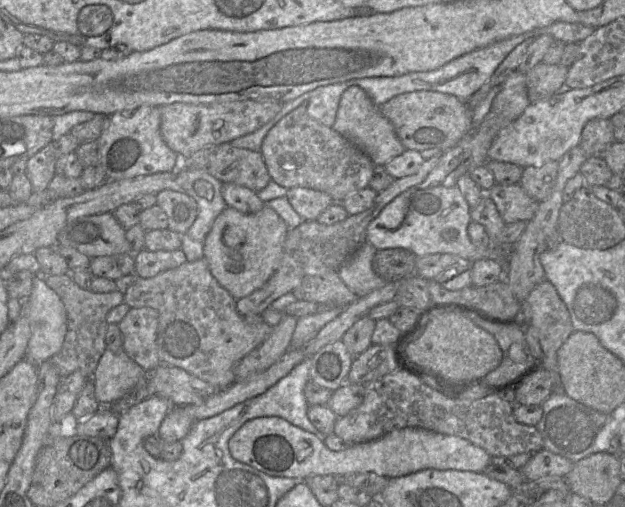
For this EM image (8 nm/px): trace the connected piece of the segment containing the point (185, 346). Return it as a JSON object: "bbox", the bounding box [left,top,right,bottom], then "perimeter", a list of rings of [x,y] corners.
{"bbox":[123,258,273,389],"perimeter":[[[205,258],[166,270],[152,278],[137,278],[127,289],[123,303],[130,308],[151,307],[159,312],[157,327],[158,354],[161,363],[181,368],[217,389],[235,382],[234,368],[239,361],[257,348],[271,334],[273,327],[262,320],[247,322],[236,309],[236,299],[211,274]]]}

